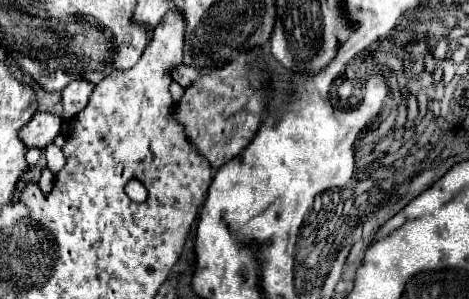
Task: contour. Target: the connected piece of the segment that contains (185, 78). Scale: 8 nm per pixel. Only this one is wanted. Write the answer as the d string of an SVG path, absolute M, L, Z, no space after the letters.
M178 65L178 67L172 69L172 79L174 79L176 83L180 83L182 87L192 85L192 81L194 81L196 77L198 77L198 71L196 71L194 67L190 67L190 65Z

